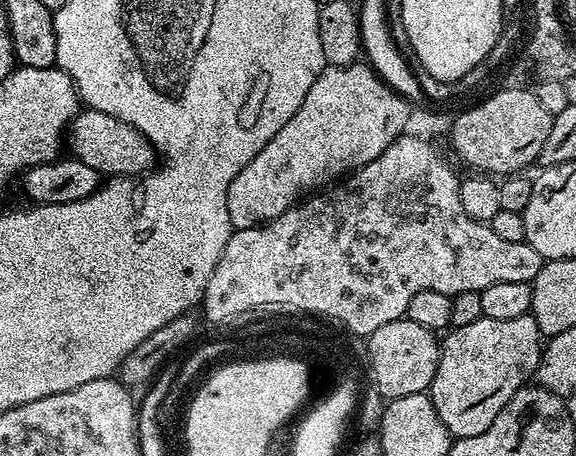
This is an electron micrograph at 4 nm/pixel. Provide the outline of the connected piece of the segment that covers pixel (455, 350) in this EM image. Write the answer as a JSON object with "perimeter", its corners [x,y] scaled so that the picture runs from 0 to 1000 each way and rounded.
{"perimeter":[[[920,689],[877,702],[835,693],[830,706],[785,719],[778,732],[764,759],[760,811],[747,853],[753,899],[788,961],[837,952],[865,917],[872,890],[932,822],[941,770],[934,706]]]}

